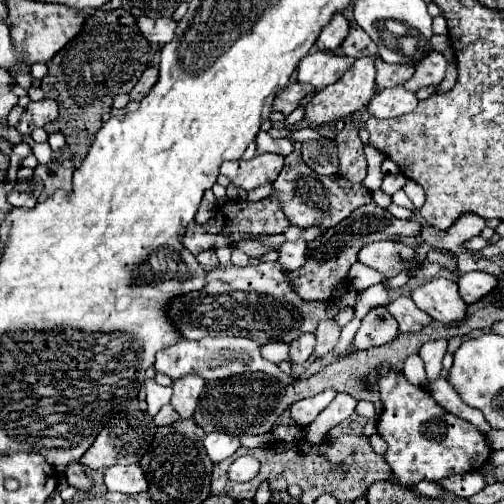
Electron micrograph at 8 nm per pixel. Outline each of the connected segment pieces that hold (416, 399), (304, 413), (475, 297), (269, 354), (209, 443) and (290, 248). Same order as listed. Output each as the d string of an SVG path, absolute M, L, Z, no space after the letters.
M386 363L378 367L378 389L380 389L380 401L382 401L382 413L378 415L378 435L388 443L388 451L384 455L386 463L390 465L394 477L398 483L410 487L418 481L440 481L448 475L462 475L470 471L480 471L488 459L490 459L490 447L484 439L484 435L468 421L444 411L426 387L412 385L400 371L394 371Z
M328 389L328 391L322 391L314 397L308 397L308 399L300 399L296 401L292 407L290 407L290 417L292 421L298 425L298 427L306 427L310 425L318 415L320 411L324 411L330 401L336 397L336 391Z
M466 273L458 279L458 287L460 287L460 297L466 303L476 303L480 301L484 295L488 295L498 283L498 277L490 275L490 273Z
M270 343L270 345L262 347L262 353L266 355L266 359L276 363L276 365L282 363L282 361L290 363L290 353L288 351L290 351L290 347L284 345L284 343Z
M210 433L204 437L204 447L208 451L208 457L214 463L220 463L228 457L232 457L240 447L240 439L234 435L226 435L226 433Z
M298 239L294 243L286 241L280 249L280 265L284 265L284 269L300 269L306 261L308 255L308 243L304 239Z

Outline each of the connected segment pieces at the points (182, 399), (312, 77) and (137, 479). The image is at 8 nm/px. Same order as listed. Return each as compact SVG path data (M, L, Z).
M186 375L182 379L176 379L172 389L172 407L182 419L190 419L204 389L204 379L198 375Z
M316 51L300 61L296 77L300 83L310 83L316 91L322 91L324 87L336 83L352 65L352 57L342 57L332 51Z
M114 465L106 471L104 483L108 491L118 491L124 495L138 495L148 489L148 481L140 465Z

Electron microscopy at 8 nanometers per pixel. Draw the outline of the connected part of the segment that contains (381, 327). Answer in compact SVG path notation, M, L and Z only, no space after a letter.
M374 307L364 317L356 337L354 347L356 349L370 349L386 345L394 339L394 317L388 313L386 307Z

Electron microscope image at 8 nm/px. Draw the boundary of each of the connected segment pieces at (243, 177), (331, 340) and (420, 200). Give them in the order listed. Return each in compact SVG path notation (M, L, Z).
M264 153L250 161L224 163L220 173L226 175L236 187L250 191L250 189L256 189L268 181L274 181L278 177L278 173L282 171L282 167L284 167L284 157Z
M326 319L326 321L322 321L320 325L318 325L318 331L316 331L316 351L314 351L314 355L316 357L324 357L324 355L328 355L334 347L336 347L336 343L338 343L338 339L340 339L340 325L334 321L334 319Z
M412 179L406 183L404 193L410 197L410 201L414 203L416 209L420 209L420 205L424 205L424 201L426 201L426 191L416 181L412 181Z

